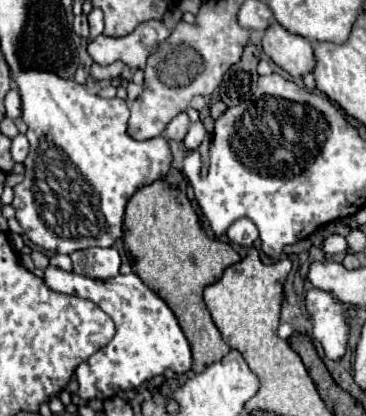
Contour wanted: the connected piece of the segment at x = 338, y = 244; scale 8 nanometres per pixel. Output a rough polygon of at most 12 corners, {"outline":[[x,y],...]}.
{"outline":[[331,234],[325,240],[325,254],[347,252],[347,240]]}

